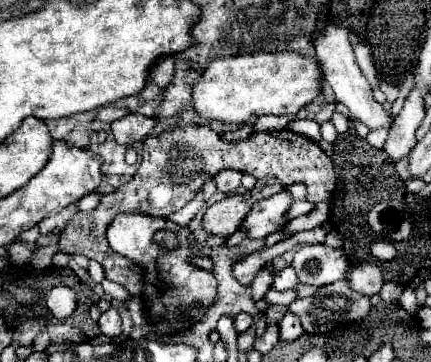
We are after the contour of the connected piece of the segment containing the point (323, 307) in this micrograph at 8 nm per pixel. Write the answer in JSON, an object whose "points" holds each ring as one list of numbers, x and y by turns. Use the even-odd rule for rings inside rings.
{"points":[[340,280,340,282,334,282,334,284,318,288,308,298,294,300,288,306,288,310,300,318,304,332,308,332,308,334,324,334,324,332,336,328,342,322,352,322,352,320,364,318,370,312,370,298,360,294,360,292,356,292,356,290,352,290,348,280]]}

